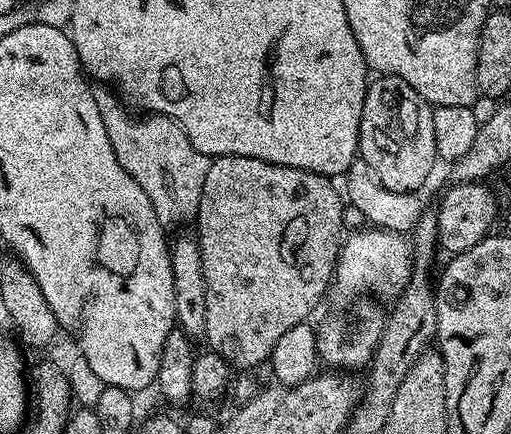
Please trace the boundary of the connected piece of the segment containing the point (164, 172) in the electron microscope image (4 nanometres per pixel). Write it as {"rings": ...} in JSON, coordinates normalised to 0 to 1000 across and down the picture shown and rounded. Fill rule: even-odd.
{"rings":[[[207,194],[184,198],[182,228],[190,237],[190,256],[198,256],[198,283],[205,283],[205,311],[213,311],[213,329],[221,329],[229,376],[237,376],[237,385],[276,422],[276,440],[292,449],[292,468],[299,468],[299,486],[307,486],[307,505],[321,523],[380,512],[389,498],[393,440],[401,431],[401,403],[409,403],[415,364],[378,339],[370,311],[362,311],[337,270],[323,270],[317,260],[262,270],[249,260],[227,207]]]}

